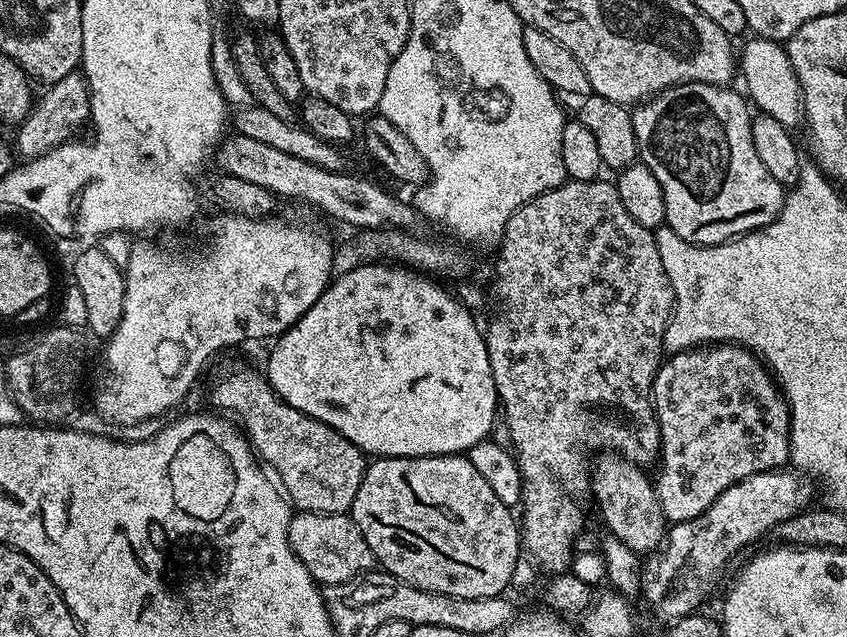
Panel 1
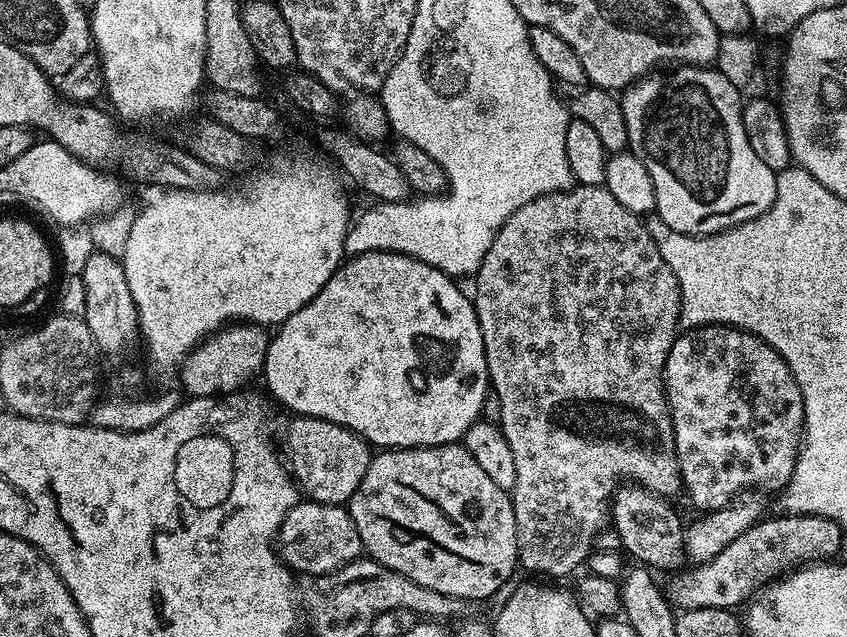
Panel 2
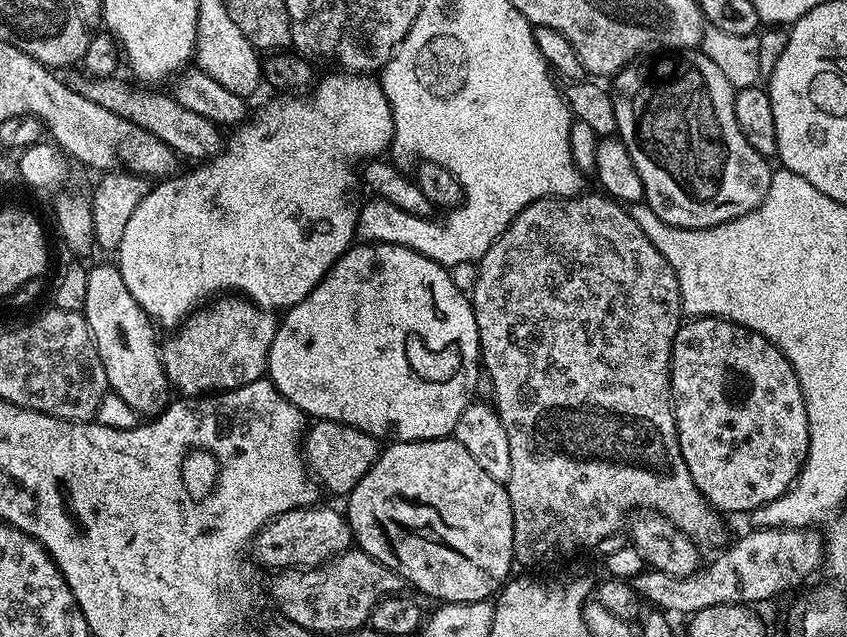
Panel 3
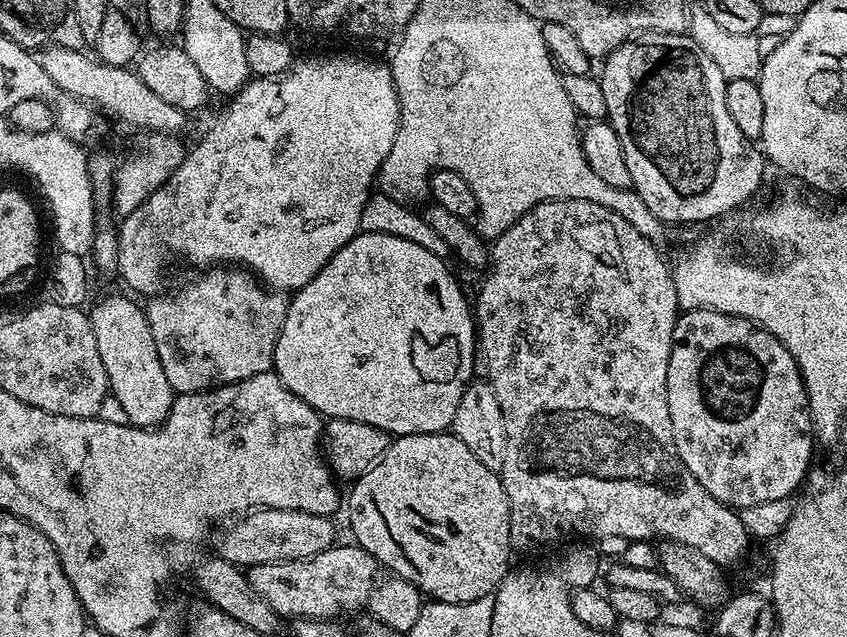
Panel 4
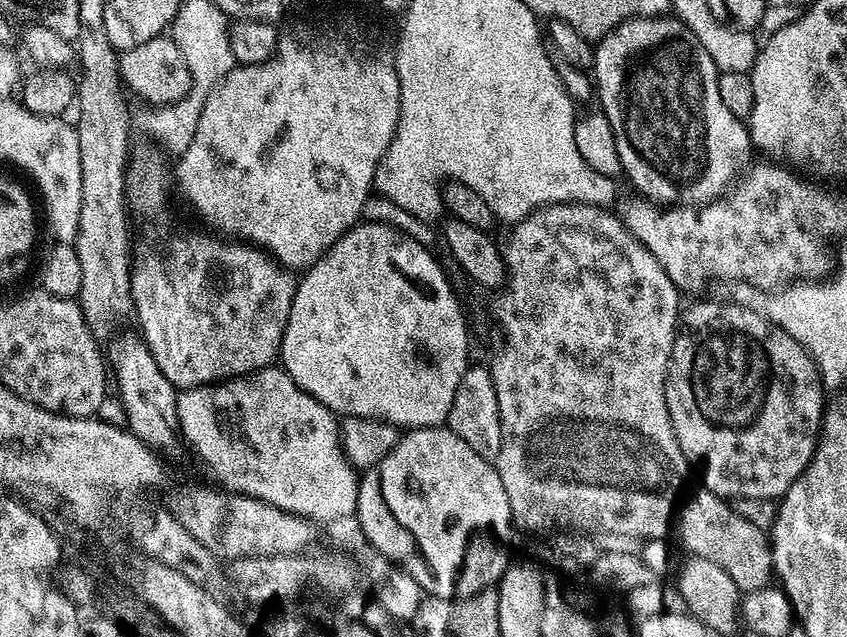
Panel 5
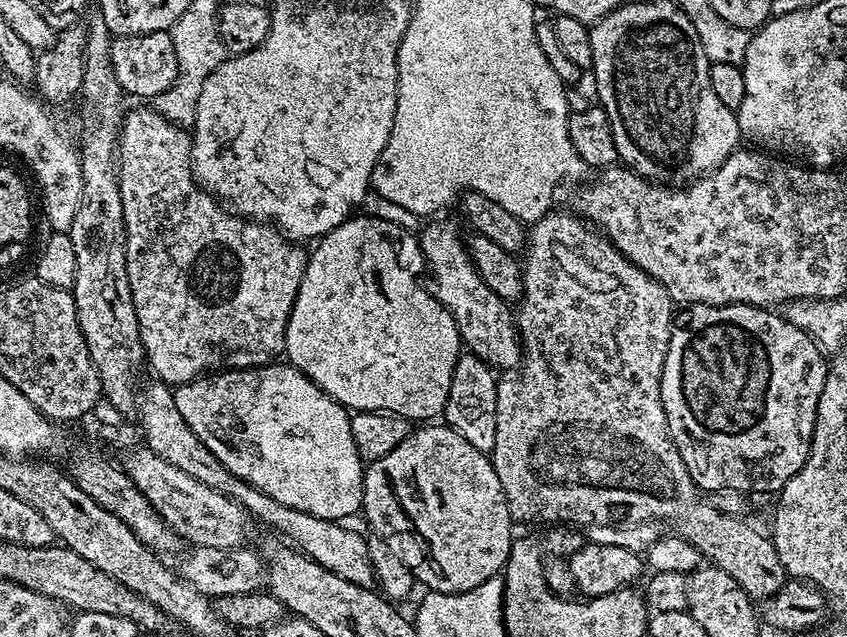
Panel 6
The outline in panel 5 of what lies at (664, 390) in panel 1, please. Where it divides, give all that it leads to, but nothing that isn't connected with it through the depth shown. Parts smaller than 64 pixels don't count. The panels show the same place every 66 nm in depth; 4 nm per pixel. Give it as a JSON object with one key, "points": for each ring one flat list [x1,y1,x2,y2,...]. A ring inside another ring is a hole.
{"points":[[700,300,689,308,687,305,678,317,664,393,682,454,698,473,700,483,723,500,772,502,783,497,816,452,826,407,820,371,797,340,771,324,755,307,735,302,719,304,716,300]]}

